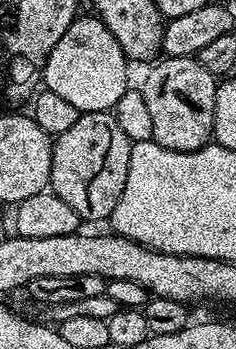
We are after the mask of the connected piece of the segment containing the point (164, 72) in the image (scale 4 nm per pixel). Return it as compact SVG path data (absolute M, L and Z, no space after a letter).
M187 55L165 57L150 67L153 68L146 73L145 84L140 84L139 90L151 113L153 142L172 151L194 151L204 147L213 138L218 80L210 71L203 69L198 59Z

